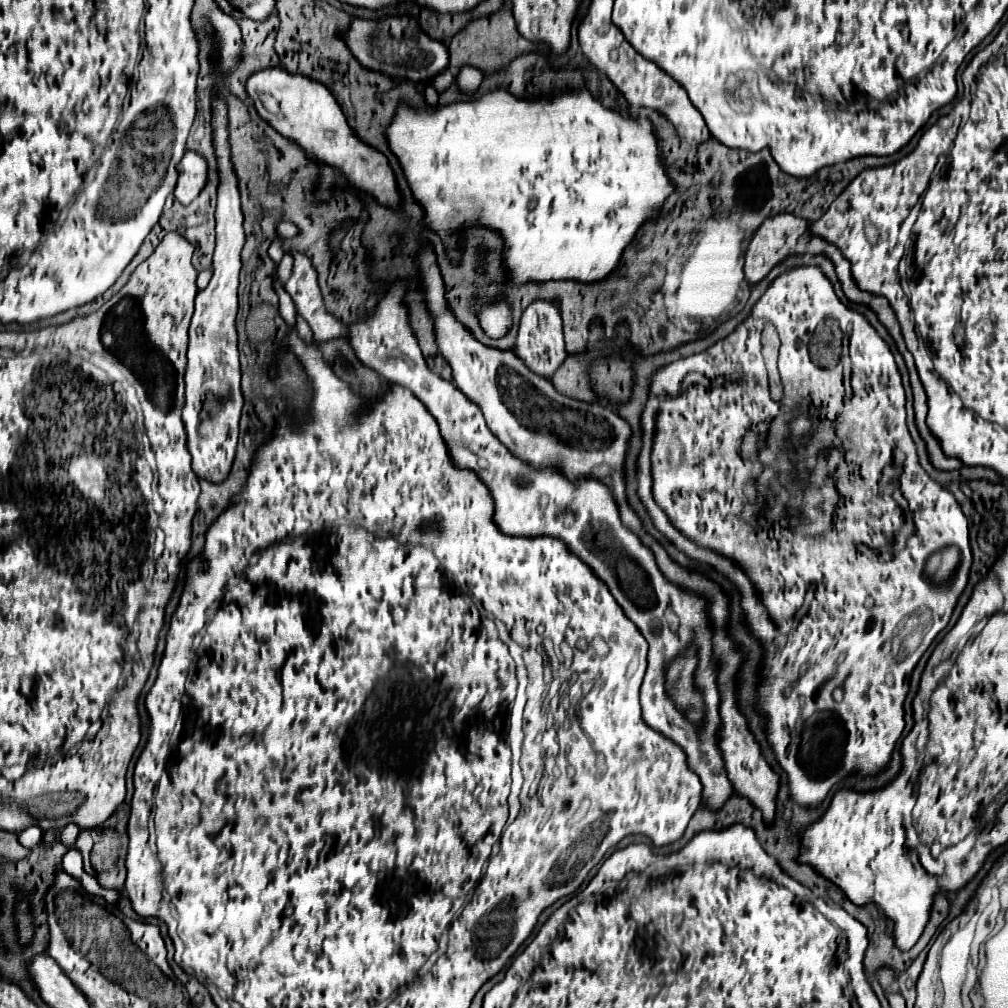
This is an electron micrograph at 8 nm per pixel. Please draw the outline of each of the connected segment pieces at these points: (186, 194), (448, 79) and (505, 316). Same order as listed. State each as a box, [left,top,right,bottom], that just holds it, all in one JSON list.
[[174,152,206,206],[432,70,454,92],[476,300,512,338]]

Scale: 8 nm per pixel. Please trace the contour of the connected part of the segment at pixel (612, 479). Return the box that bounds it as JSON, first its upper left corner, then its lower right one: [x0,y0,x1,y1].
[418,246,646,544]

